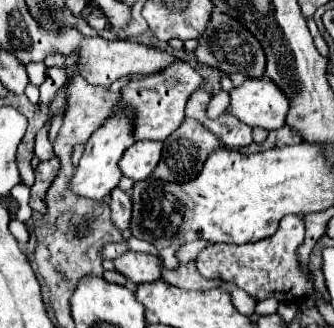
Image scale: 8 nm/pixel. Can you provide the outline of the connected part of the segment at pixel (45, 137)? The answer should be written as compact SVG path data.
M47 123L47 125L45 125L43 129L39 129L37 135L35 135L35 153L37 153L37 157L39 157L41 161L55 157L55 155L53 155L53 149L51 149L51 141L49 141L49 127L51 127L51 123Z

